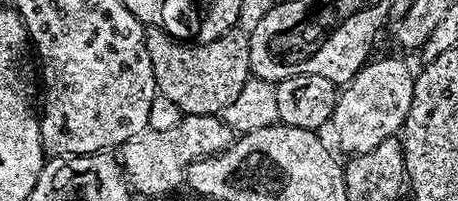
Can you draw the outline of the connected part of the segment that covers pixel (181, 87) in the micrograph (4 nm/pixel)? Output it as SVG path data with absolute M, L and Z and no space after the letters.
M145 26L146 53L154 65L154 81L159 94L170 97L184 115L217 115L238 97L252 70L250 65L249 32L228 29L217 39L181 41L172 38L160 27Z

